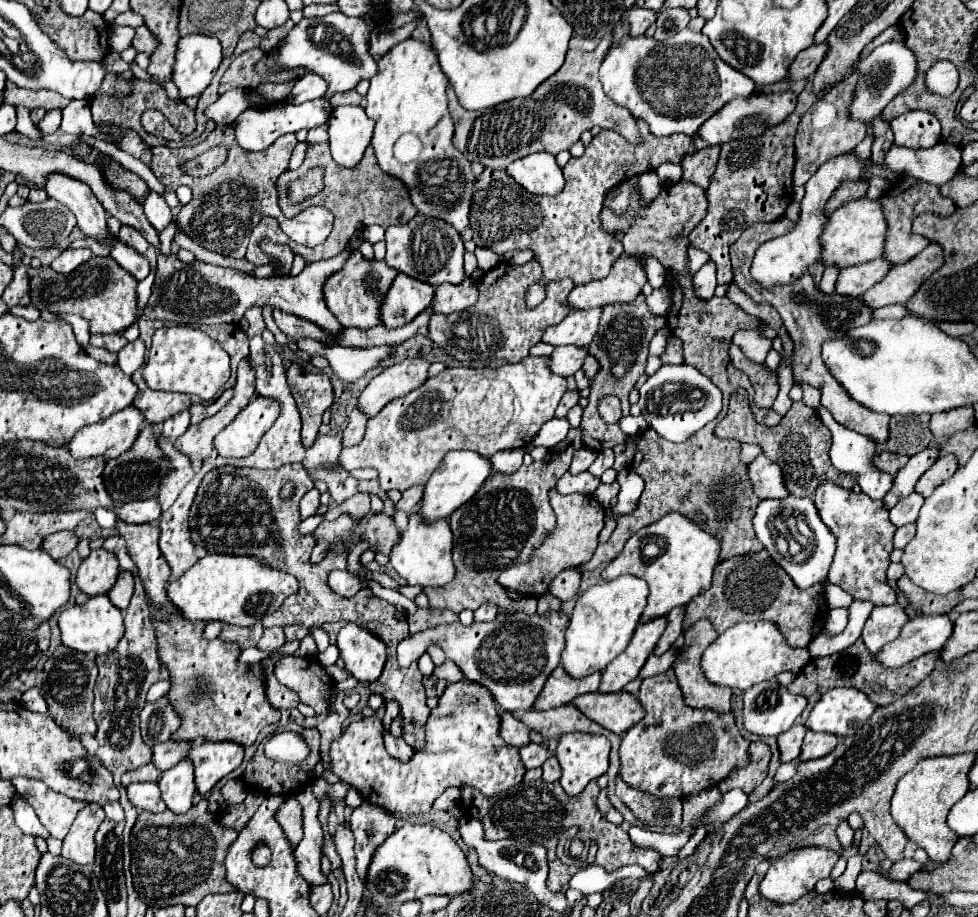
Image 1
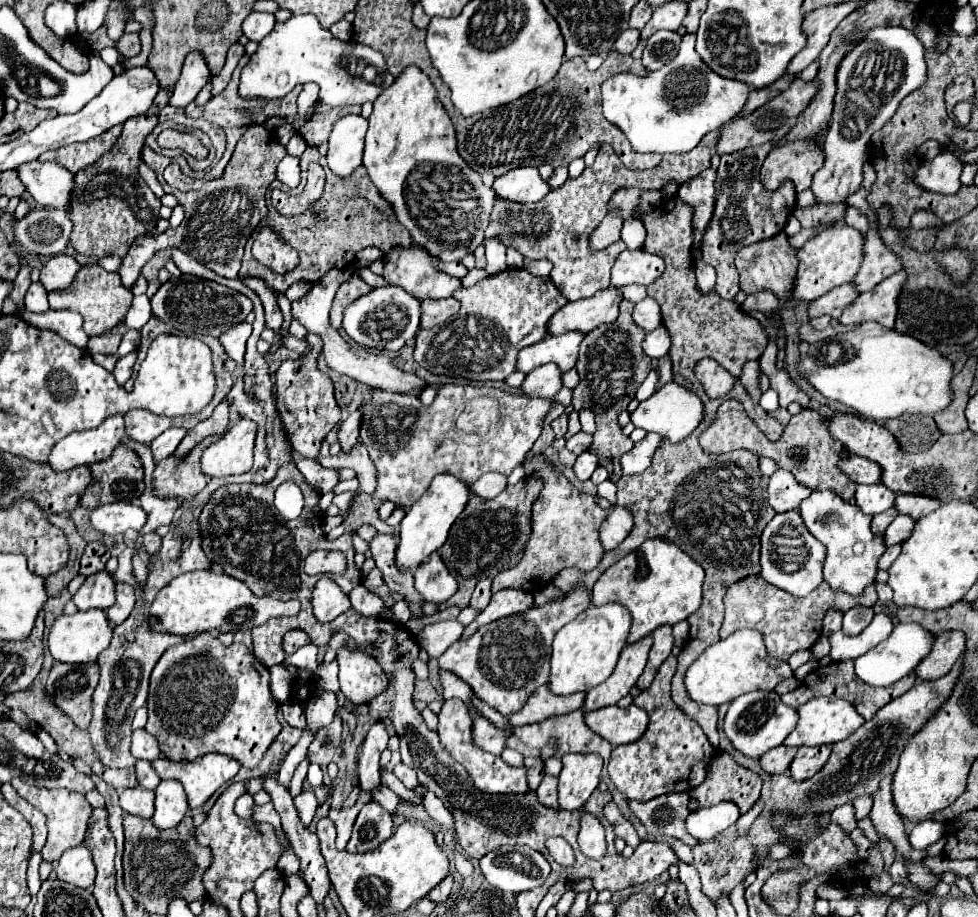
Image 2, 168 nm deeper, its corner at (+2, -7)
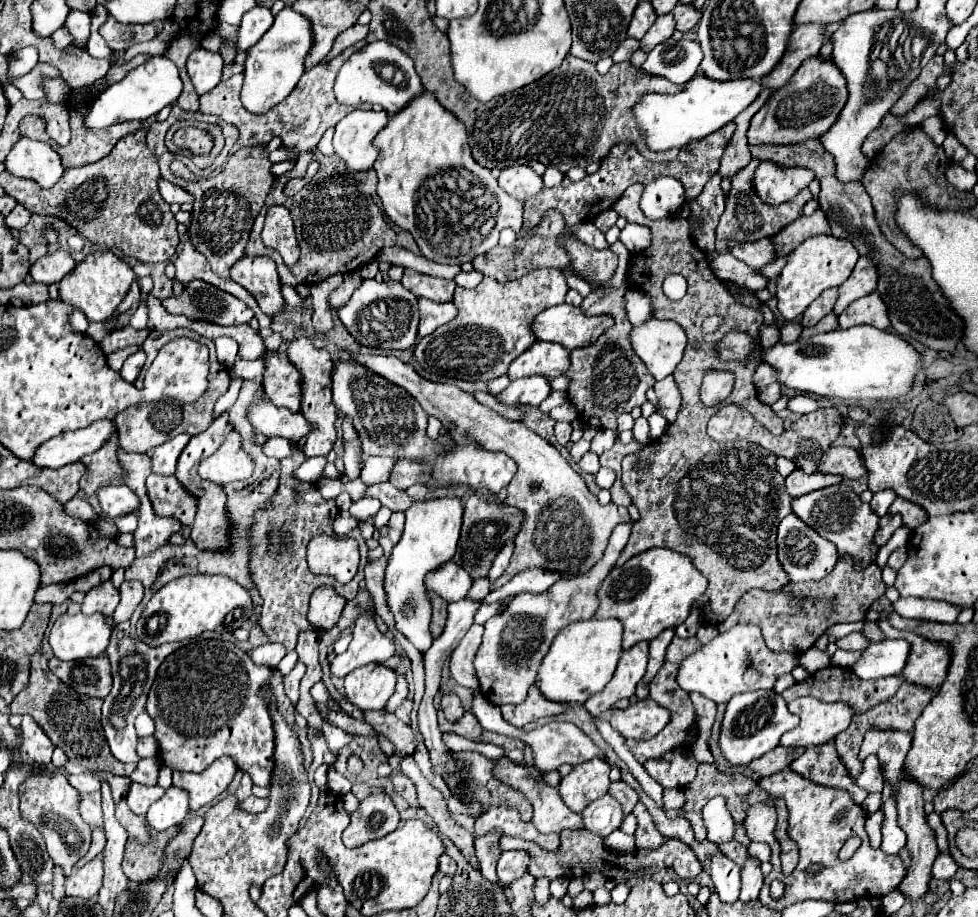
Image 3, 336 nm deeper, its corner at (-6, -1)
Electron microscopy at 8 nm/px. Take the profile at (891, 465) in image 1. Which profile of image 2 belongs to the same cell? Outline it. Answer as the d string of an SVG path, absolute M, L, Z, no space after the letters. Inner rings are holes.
M852 456L848 460L840 460L838 468L852 478L852 482L856 484L878 484L880 482L880 466L876 466L874 462L862 458L862 456Z

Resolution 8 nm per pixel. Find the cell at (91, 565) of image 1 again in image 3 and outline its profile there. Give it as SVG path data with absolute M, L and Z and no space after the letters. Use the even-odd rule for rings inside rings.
M106 580L106 582L102 582L102 584L98 584L86 592L84 602L82 602L82 612L84 614L102 612L110 618L118 606L118 602L120 602L118 588L114 588L114 584L110 580Z

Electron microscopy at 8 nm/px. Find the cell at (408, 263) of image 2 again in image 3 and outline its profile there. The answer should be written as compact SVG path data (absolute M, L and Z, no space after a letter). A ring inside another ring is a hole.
M406 268L404 276L402 276L402 286L408 288L410 292L414 292L416 296L424 296L424 298L430 298L434 302L448 302L454 296L456 282L426 276L426 274L420 274L416 270Z

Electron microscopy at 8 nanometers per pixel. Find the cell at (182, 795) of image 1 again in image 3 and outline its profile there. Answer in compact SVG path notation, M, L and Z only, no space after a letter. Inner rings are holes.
M178 786L166 788L166 794L150 806L146 820L154 830L166 830L170 826L182 824L188 814L188 792Z

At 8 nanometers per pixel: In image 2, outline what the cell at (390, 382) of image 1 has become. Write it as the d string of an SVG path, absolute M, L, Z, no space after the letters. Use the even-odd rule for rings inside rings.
M362 410L352 412L338 428L338 442L342 452L350 452L352 446L358 442L358 432L360 432L360 418L362 418Z

